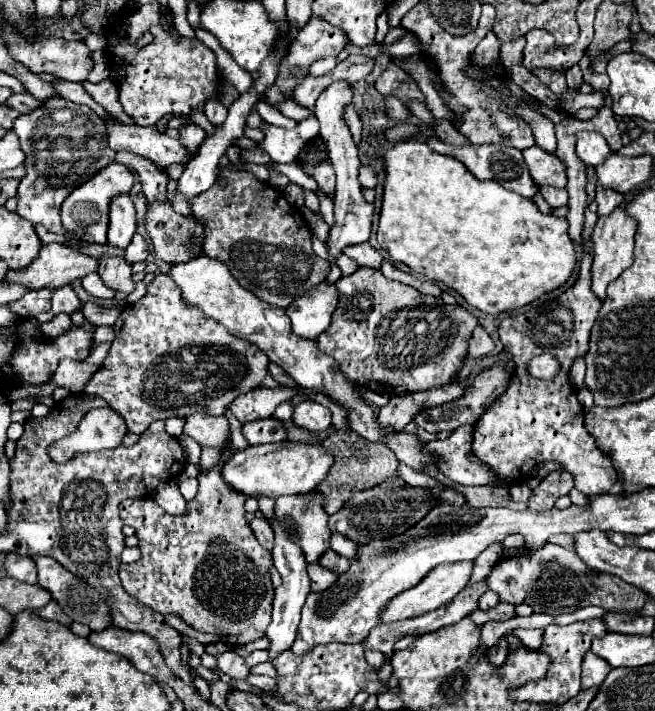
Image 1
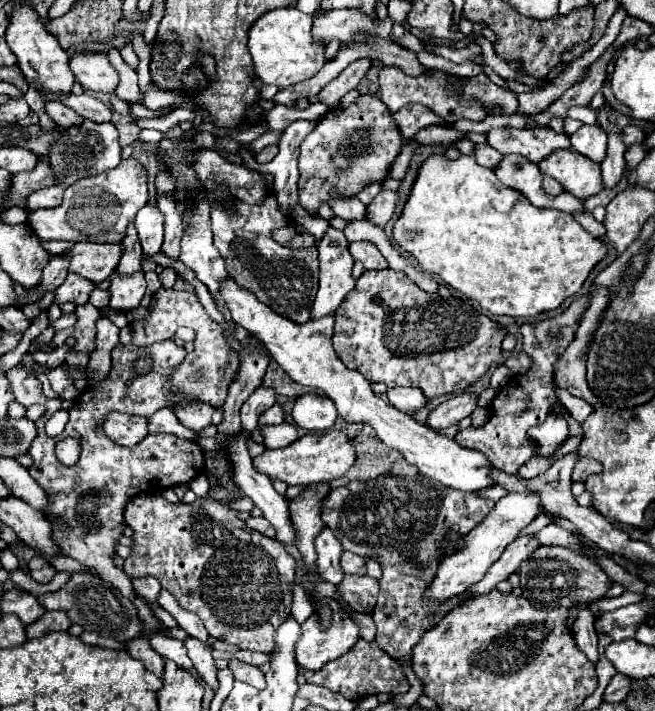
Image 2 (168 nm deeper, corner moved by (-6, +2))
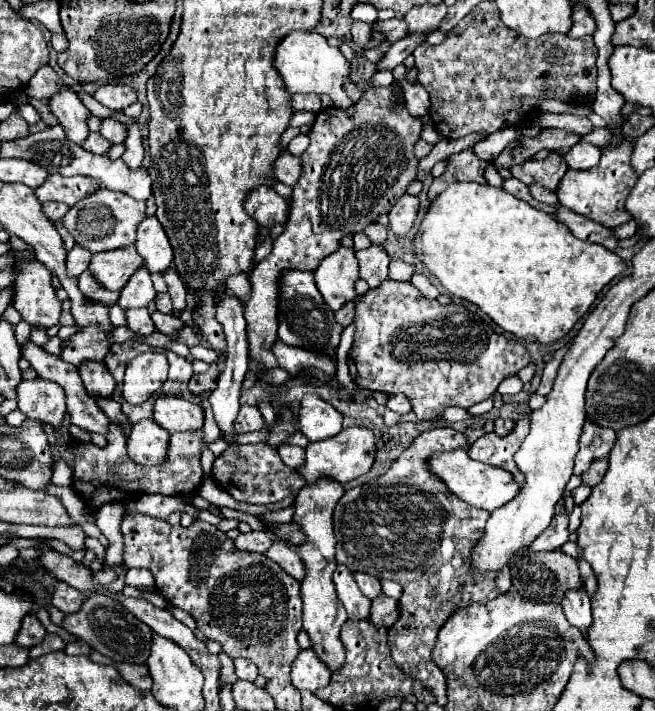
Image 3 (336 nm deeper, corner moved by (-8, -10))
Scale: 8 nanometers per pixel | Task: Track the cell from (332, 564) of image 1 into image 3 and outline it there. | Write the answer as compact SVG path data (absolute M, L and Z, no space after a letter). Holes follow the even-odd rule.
M354 572L354 580L356 580L360 592L362 592L366 598L376 598L376 596L380 596L382 590L380 590L378 578L368 576L368 574L364 574L364 572Z

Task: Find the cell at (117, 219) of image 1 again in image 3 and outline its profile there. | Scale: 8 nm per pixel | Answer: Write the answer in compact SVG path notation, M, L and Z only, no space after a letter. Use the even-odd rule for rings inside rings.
M142 266L138 268L128 284L120 290L120 298L118 298L118 304L126 310L126 308L140 308L140 306L148 306L156 296L156 290L152 286L152 280L150 280L150 272Z

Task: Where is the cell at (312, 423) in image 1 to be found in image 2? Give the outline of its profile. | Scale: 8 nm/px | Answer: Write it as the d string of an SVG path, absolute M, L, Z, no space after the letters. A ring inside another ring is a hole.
M302 394L292 408L294 422L310 432L330 430L338 418L336 406L328 396L322 394Z

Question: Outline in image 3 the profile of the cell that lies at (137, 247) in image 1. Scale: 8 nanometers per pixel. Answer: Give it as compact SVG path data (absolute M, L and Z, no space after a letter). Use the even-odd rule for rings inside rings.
M154 216L140 222L136 230L136 250L150 272L164 272L164 268L172 264L172 246Z

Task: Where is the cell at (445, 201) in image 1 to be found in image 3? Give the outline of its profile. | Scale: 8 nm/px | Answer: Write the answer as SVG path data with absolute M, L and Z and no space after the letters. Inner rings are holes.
M456 182L438 194L430 202L412 246L414 256L450 294L476 304L502 330L542 344L550 344L568 334L588 312L598 292L626 268L618 254L600 244L578 240L564 224L546 212L532 208L524 200L516 200L516 196L502 188L476 182Z

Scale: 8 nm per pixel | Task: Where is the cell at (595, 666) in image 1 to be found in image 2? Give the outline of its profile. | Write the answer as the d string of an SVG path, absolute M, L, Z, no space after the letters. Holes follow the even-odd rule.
M574 604L576 606L576 620L572 624L572 632L576 638L578 648L596 664L598 662L598 634L594 630L594 614L586 604Z

